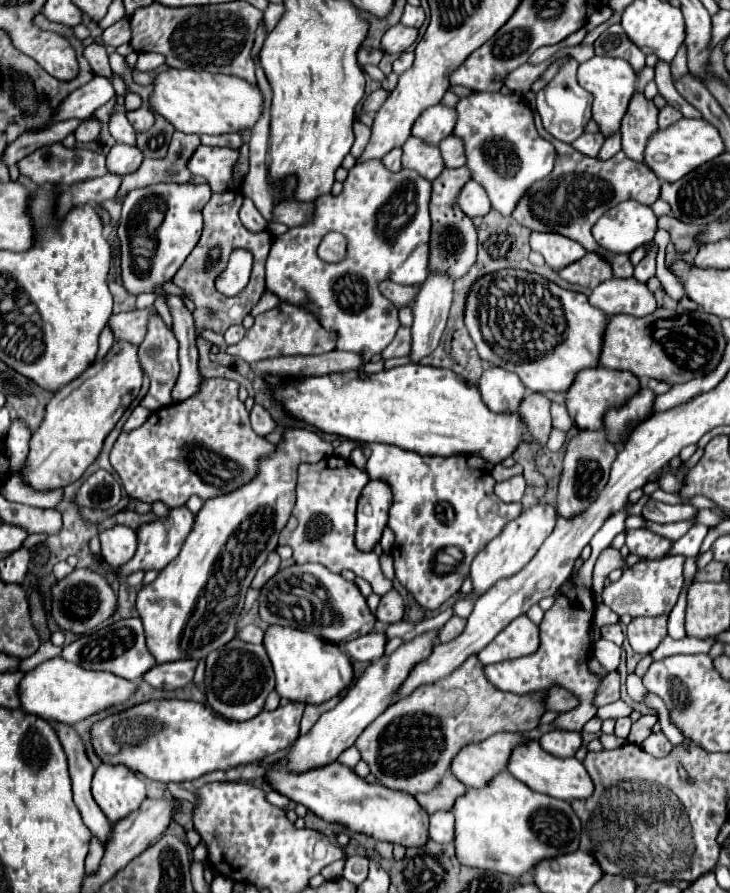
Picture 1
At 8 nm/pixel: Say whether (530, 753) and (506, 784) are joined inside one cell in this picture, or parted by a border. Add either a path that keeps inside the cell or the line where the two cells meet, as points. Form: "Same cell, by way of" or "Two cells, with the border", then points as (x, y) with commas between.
Two cells, with the border (507, 771), (517, 780), (524, 782), (529, 788), (535, 790), (535, 792), (547, 794), (551, 798), (558, 798), (559, 800), (571, 803)

